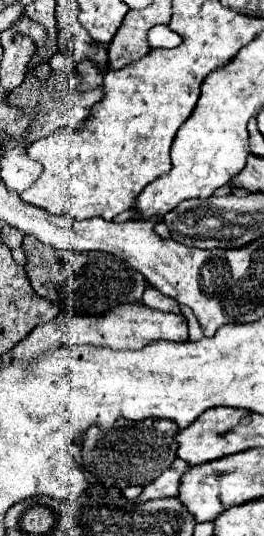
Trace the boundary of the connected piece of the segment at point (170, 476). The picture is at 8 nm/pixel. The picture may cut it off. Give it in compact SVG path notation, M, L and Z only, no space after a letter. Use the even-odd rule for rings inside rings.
M177 457L171 463L171 467L163 471L163 475L159 475L153 483L147 483L143 487L143 493L133 501L133 505L141 505L141 503L147 503L151 499L161 499L161 497L175 497L179 491L179 475L183 475L187 467L189 465Z

